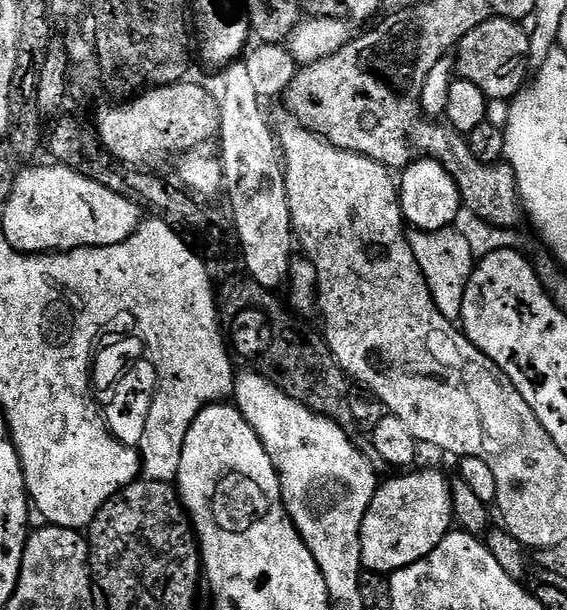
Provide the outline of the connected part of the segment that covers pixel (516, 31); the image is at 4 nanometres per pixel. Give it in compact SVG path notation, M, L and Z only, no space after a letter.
M490 19L470 31L461 40L454 54L457 75L463 80L475 82L488 100L513 99L521 91L527 79L526 70L530 68L529 33L521 28L517 21Z

